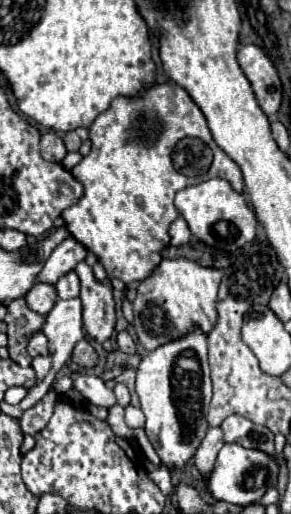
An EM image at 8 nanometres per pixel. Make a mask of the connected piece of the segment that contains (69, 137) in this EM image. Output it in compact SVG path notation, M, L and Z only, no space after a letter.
M77 128L77 130L67 132L67 134L65 134L65 138L63 138L67 152L77 152L77 150L79 150L79 146L87 140L87 136L89 136L89 134L87 134L87 130L85 130L85 128Z

